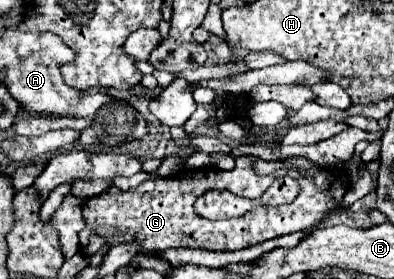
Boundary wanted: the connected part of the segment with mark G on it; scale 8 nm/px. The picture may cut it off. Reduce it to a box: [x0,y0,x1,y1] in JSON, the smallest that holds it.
[81,156,351,254]

